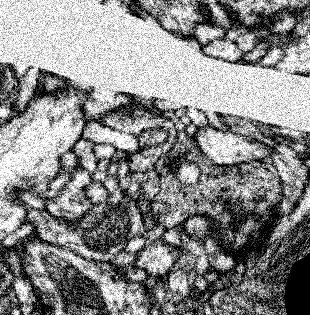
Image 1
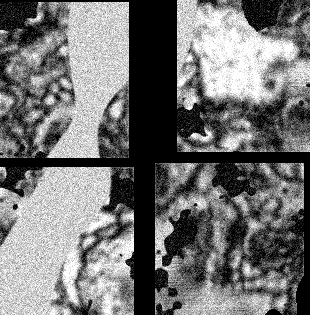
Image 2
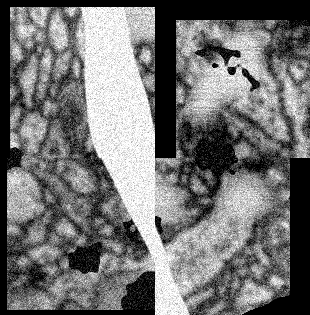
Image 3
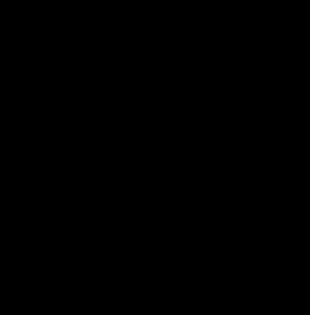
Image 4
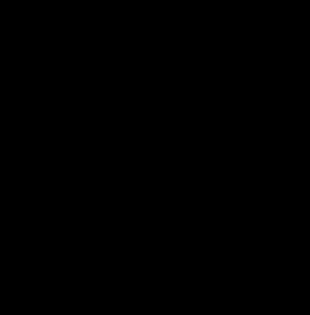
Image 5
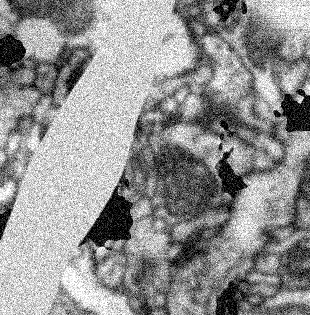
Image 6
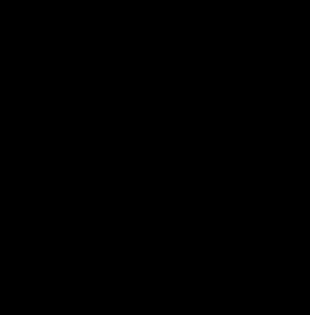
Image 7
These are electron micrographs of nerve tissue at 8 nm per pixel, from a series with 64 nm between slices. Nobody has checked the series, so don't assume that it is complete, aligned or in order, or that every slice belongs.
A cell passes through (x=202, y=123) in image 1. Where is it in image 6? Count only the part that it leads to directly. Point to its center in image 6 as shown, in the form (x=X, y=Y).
(x=25, y=77)

